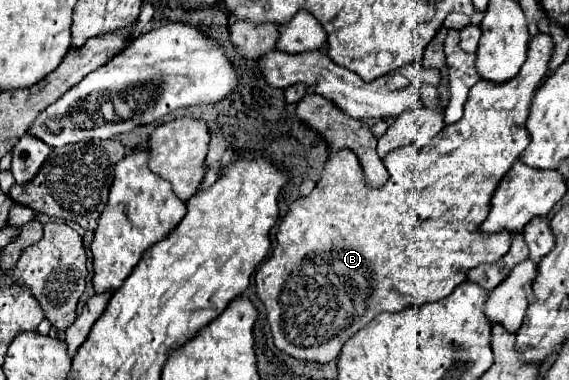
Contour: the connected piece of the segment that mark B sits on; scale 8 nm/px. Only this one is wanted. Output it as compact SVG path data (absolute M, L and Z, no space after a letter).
M539 33L531 39L527 61L511 81L501 85L485 79L477 81L469 91L463 117L457 123L445 127L419 151L411 151L411 145L407 145L385 157L389 181L379 189L365 185L361 165L351 151L343 149L327 159L311 195L293 201L281 219L277 247L255 275L257 295L267 309L273 343L279 351L303 361L329 363L337 359L343 343L379 313L395 313L413 305L439 301L465 281L469 269L501 261L509 251L511 235L505 231L483 235L479 225L489 213L489 201L497 183L529 145L525 121L539 81L547 73L551 53L551 37Z

